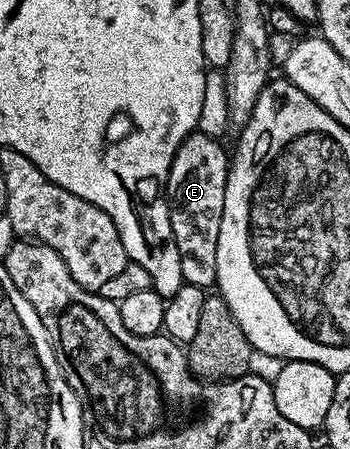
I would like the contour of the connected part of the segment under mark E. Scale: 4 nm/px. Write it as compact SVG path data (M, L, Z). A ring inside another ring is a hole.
M196 130L179 145L171 161L167 198L171 233L179 249L185 282L196 287L212 288L217 281L215 252L219 250L219 221L223 221L223 193L227 189L230 152L224 142Z

